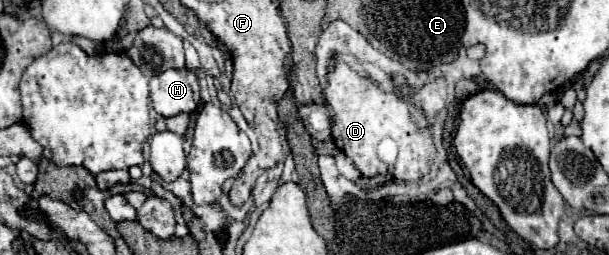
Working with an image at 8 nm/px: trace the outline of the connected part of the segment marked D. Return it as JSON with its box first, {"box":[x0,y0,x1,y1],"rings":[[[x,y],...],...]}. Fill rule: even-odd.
{"box":[323,61,447,181],"rings":[[[335,61],[325,79],[327,85],[323,87],[323,95],[333,109],[333,141],[337,149],[355,163],[355,167],[361,171],[361,177],[373,179],[393,171],[395,179],[419,181],[429,173],[431,161],[435,159],[435,141],[431,133],[419,129],[417,121],[413,121],[409,105],[419,105],[427,119],[433,119],[437,113],[441,113],[447,103],[447,83],[443,77],[419,87],[417,95],[411,93],[407,85],[397,85],[393,91],[383,91],[371,77],[359,75],[345,61]]]}

